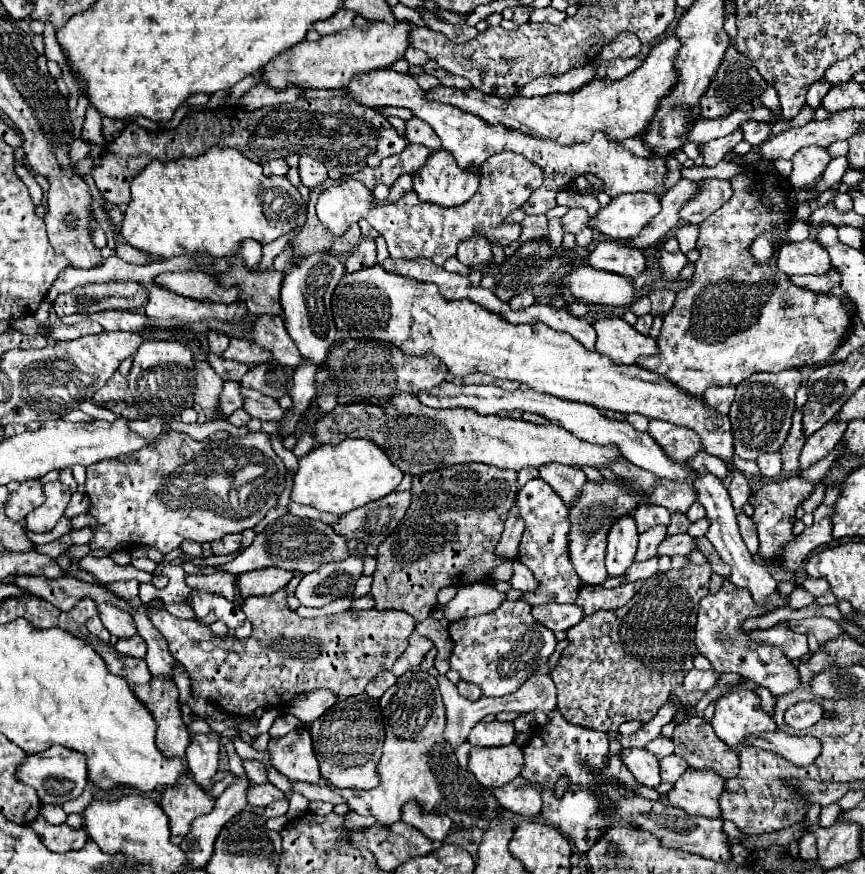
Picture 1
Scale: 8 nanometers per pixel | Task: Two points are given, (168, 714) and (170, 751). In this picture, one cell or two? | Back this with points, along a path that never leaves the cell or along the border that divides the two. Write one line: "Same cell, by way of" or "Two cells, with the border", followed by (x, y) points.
Same cell, by way of (170, 731)

